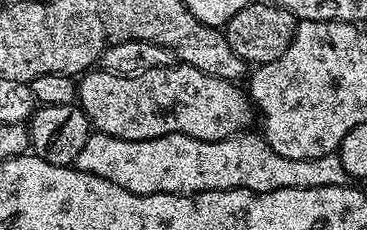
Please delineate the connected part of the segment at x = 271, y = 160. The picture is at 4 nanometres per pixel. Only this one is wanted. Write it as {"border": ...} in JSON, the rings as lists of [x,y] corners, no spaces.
{"border":[[[252,130],[238,132],[228,140],[204,141],[187,135],[170,134],[158,139],[116,139],[91,133],[74,166],[84,173],[96,174],[116,182],[132,193],[176,193],[248,188],[253,192],[276,189],[310,189],[346,184],[348,175],[337,153],[318,159],[284,159],[267,146],[263,137]]]}

